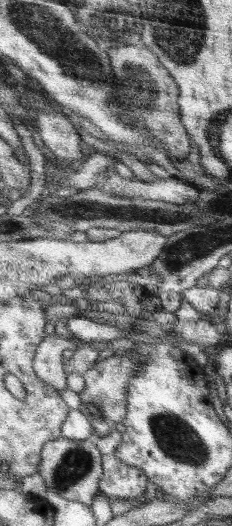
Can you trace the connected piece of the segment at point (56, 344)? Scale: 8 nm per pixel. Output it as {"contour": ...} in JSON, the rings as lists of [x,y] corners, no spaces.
{"contour":[[[56,333],[45,336],[33,358],[33,369],[38,379],[58,393],[68,389],[67,370],[62,363],[62,352],[74,350],[76,347],[70,339],[62,338]]]}

